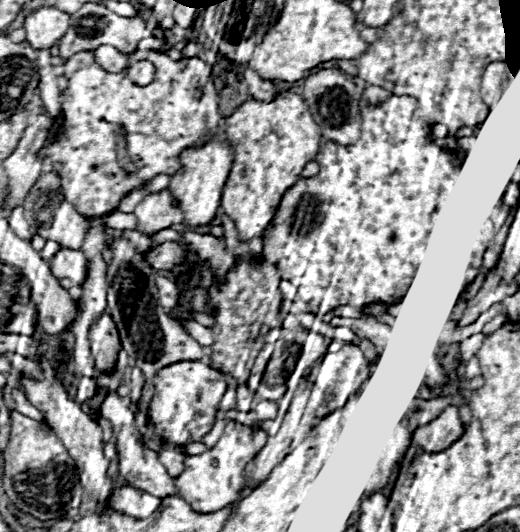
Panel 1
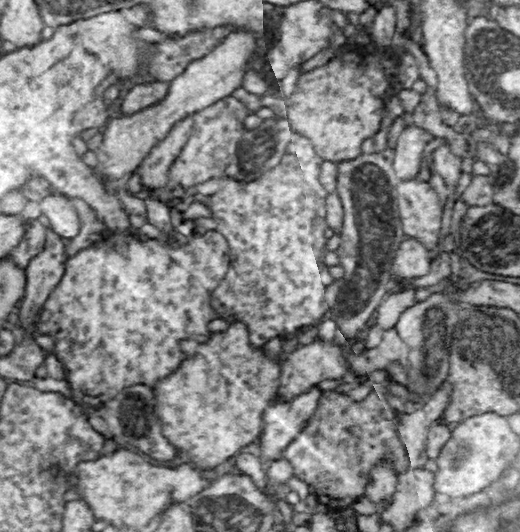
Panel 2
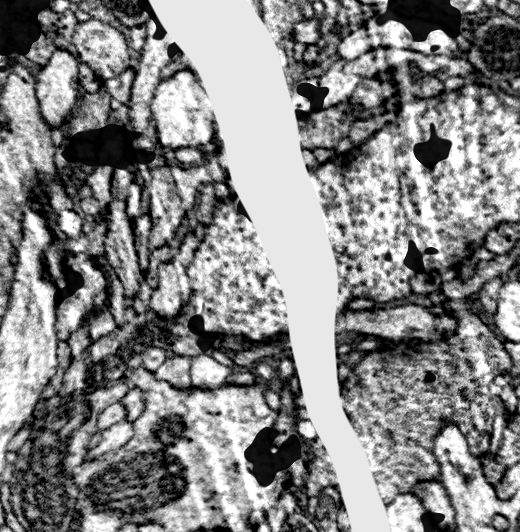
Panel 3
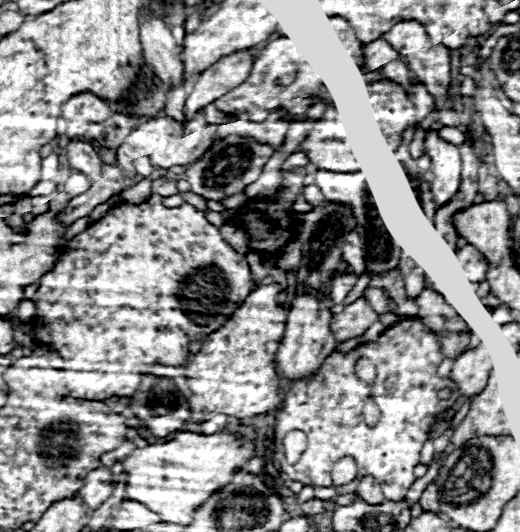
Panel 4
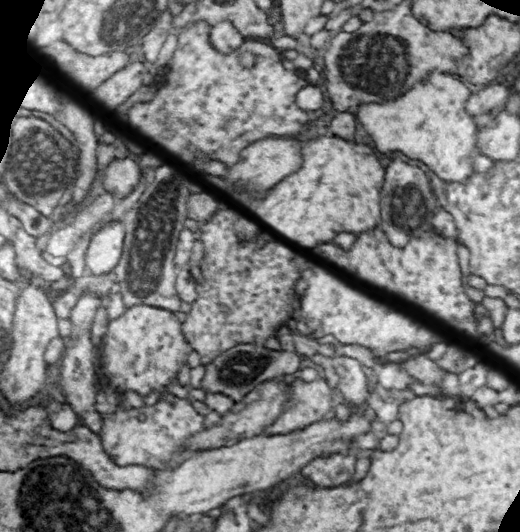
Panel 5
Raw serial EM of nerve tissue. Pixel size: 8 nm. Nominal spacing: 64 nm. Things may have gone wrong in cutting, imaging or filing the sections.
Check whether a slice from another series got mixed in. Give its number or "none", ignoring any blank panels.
3

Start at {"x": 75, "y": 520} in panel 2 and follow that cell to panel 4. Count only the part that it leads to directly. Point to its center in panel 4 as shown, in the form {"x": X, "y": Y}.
{"x": 98, "y": 486}

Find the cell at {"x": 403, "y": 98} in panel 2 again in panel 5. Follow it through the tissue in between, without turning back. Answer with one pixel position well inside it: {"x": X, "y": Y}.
{"x": 22, "y": 377}

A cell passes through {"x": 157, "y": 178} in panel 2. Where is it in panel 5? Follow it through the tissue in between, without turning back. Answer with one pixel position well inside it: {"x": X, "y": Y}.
{"x": 312, "y": 400}

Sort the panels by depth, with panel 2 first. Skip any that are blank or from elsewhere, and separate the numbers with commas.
2, 5, 1, 4

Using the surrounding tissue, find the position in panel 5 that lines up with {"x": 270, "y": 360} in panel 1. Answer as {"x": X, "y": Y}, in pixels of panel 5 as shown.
{"x": 242, "y": 355}

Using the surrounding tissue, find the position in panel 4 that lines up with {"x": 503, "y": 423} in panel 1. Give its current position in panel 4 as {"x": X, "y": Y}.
{"x": 27, "y": 103}

